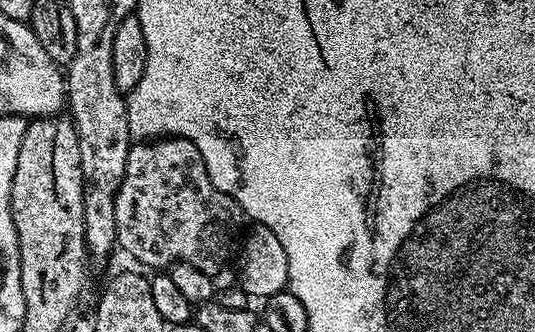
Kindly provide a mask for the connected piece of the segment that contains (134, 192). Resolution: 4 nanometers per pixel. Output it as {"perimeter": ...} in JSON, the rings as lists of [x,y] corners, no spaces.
{"perimeter":[[[164,137],[132,144],[125,163],[125,179],[121,179],[121,187],[117,191],[115,210],[118,248],[123,248],[133,260],[148,265],[151,271],[166,270],[180,261],[197,267],[197,271],[218,275],[226,267],[227,260],[230,257],[232,260],[245,222],[243,209],[225,195],[225,191],[217,191],[217,187],[213,187],[213,179],[209,179],[209,171],[205,171],[205,159],[201,159],[201,151],[197,151],[194,143],[184,137]]]}

